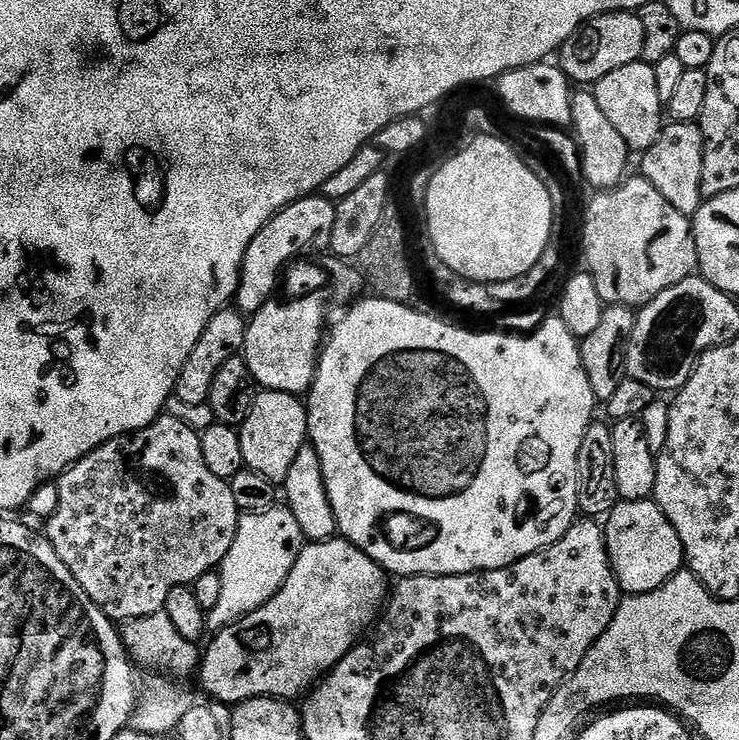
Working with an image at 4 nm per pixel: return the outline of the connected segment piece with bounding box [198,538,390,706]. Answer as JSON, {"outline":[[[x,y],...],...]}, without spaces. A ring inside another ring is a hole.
{"outline":[[[333,538],[305,543],[282,590],[278,590],[278,594],[274,594],[274,598],[270,598],[270,602],[266,602],[258,610],[241,620],[235,620],[231,626],[211,637],[212,645],[203,649],[202,659],[199,661],[201,686],[216,702],[224,706],[235,706],[244,700],[263,696],[275,696],[278,700],[286,701],[296,698],[292,696],[303,697],[373,627],[390,592],[390,580],[388,584],[387,579],[389,577],[378,566],[378,562],[362,554],[362,550],[358,550],[358,546],[348,540]]]}

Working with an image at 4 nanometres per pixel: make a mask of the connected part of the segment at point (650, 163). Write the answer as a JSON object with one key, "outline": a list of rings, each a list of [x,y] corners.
{"outline":[[[665,123],[658,134],[658,142],[650,146],[639,157],[639,175],[644,177],[678,214],[689,218],[695,216],[696,211],[703,206],[705,198],[702,194],[702,154],[704,153],[704,139],[699,123],[677,124]]]}

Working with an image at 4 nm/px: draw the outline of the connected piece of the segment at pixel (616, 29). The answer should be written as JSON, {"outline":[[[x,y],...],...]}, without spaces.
{"outline":[[[607,12],[605,16],[595,16],[585,22],[561,46],[558,64],[573,85],[595,86],[602,78],[606,78],[606,74],[622,66],[630,66],[630,62],[641,59],[643,55],[644,39],[639,15],[636,12]]]}

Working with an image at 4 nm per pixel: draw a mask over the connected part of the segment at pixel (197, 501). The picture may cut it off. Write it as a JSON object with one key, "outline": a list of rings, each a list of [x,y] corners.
{"outline":[[[161,414],[150,426],[137,432],[128,432],[124,436],[114,438],[102,446],[98,446],[90,454],[86,454],[77,464],[69,468],[58,478],[58,510],[46,521],[46,538],[50,546],[54,546],[54,554],[62,558],[66,570],[78,578],[78,586],[90,594],[90,598],[113,622],[127,622],[146,618],[155,612],[164,611],[164,603],[170,590],[191,586],[202,574],[219,569],[220,563],[230,554],[230,546],[234,546],[234,534],[238,534],[242,513],[238,502],[234,502],[234,490],[231,483],[217,478],[206,466],[206,458],[202,458],[202,442],[200,433],[186,422],[178,422],[178,418]]]}

